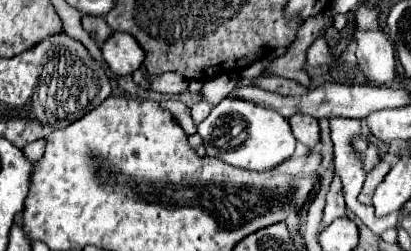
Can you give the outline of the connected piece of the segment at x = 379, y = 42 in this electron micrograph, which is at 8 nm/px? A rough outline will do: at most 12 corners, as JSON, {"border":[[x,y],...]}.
{"border":[[357,31],[367,83],[391,85],[395,51],[379,31]]}

